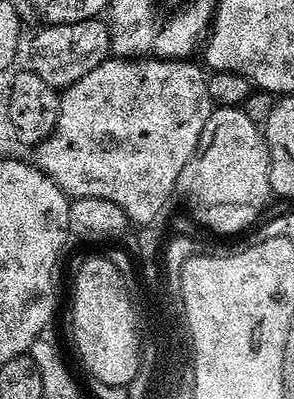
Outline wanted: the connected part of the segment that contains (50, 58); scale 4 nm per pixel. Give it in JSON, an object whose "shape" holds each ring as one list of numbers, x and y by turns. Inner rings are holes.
{"shape":[[102,19,82,20,81,22,69,22,68,24,47,24,31,40,31,64,30,71,37,73,49,86,56,90,68,88,77,78,85,78,93,66,101,66,103,60,112,55,111,29]]}

